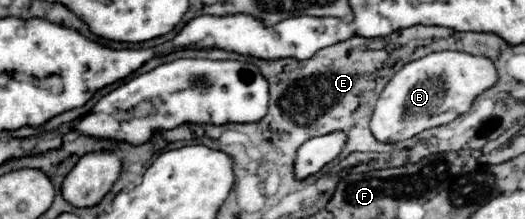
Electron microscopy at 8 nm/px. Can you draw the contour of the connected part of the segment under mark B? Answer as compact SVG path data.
M441 51L407 63L387 83L379 95L371 117L371 131L379 141L395 143L417 133L451 123L455 117L471 109L475 97L497 83L497 69L489 57L469 55L463 51Z

